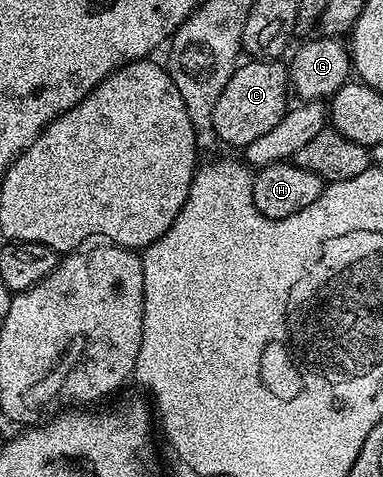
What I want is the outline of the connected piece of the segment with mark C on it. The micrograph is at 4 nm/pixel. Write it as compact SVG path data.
M247 59L225 84L212 113L213 127L224 146L246 147L253 139L277 127L289 108L289 69L276 59Z

